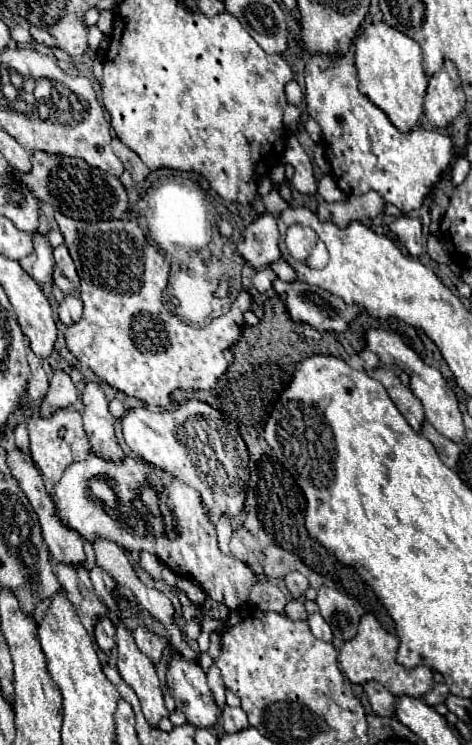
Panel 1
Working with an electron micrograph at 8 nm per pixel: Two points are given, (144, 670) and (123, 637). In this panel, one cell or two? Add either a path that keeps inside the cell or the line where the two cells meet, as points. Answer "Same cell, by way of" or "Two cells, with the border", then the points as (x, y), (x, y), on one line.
Same cell, by way of (131, 646)

